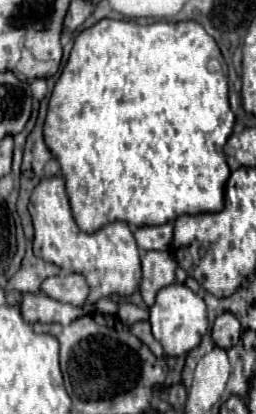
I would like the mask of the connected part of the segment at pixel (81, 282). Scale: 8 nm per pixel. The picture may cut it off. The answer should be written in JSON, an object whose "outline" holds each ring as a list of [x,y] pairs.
{"outline":[[[61,273],[57,277],[49,277],[43,283],[43,293],[47,293],[49,297],[61,301],[61,303],[69,303],[73,307],[81,307],[87,297],[89,297],[89,283],[83,279],[83,275],[77,273]]]}

